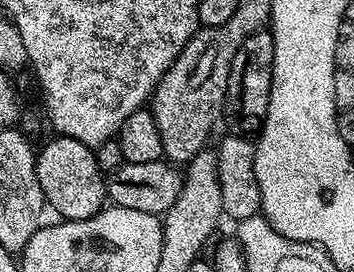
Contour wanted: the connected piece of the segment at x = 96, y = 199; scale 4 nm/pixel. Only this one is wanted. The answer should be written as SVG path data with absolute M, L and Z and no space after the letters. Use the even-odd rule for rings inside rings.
M51 136L51 141L36 153L34 170L42 188L47 206L59 213L59 218L67 221L86 221L101 213L107 204L107 178L98 166L95 150L71 137Z

